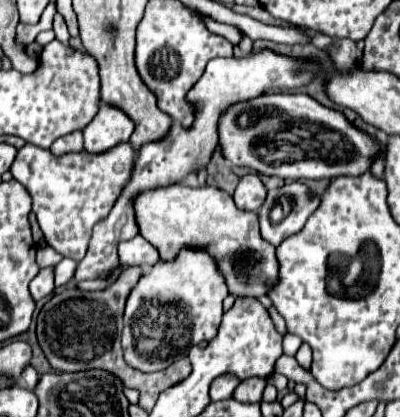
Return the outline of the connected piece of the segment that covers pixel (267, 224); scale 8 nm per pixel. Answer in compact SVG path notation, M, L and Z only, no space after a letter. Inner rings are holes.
M300 181L286 183L278 189L270 189L266 203L258 213L262 237L272 245L282 243L286 237L298 233L316 209L318 195L312 195L310 187ZM274 209L280 209L282 215L272 217Z

